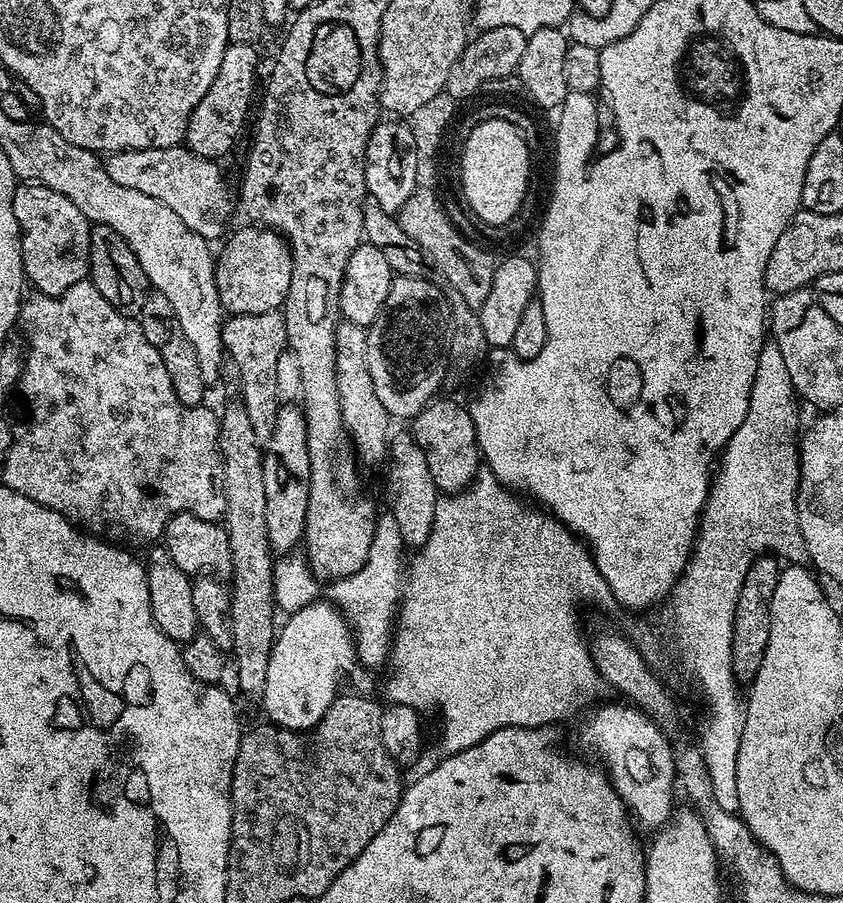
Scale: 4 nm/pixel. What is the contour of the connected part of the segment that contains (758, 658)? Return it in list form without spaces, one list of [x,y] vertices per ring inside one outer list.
[[[761,554],[746,570],[746,578],[742,578],[742,590],[738,590],[738,606],[734,608],[734,638],[732,639],[732,669],[737,681],[751,682],[758,674],[758,666],[762,666],[762,658],[766,654],[766,642],[770,642],[770,602],[774,598],[774,586],[778,586],[778,578],[782,564],[772,554]]]

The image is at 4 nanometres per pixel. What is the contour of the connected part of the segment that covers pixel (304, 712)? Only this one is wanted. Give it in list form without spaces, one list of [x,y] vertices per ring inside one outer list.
[[[315,602],[291,613],[286,619],[288,621],[285,622],[284,629],[281,627],[275,633],[272,644],[262,705],[268,715],[265,717],[271,723],[289,728],[292,732],[307,732],[319,724],[326,710],[330,710],[330,706],[336,701],[344,675],[358,664],[353,629],[339,608],[331,602],[325,604],[324,612],[320,612],[320,604]]]

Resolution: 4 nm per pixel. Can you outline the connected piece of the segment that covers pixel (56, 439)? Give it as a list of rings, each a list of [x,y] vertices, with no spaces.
[[[87,279],[70,286],[70,290],[66,290],[60,296],[29,295],[21,303],[18,328],[24,331],[23,343],[26,345],[24,369],[18,385],[18,396],[24,401],[20,404],[20,413],[17,414],[16,420],[14,416],[11,421],[12,445],[8,455],[2,460],[2,483],[7,488],[62,514],[77,528],[87,530],[91,535],[117,546],[148,543],[151,545],[159,541],[170,518],[174,518],[180,512],[188,512],[191,516],[203,520],[220,522],[225,519],[226,495],[223,493],[223,462],[220,460],[218,442],[220,417],[215,411],[212,413],[208,406],[191,408],[178,402],[178,394],[174,394],[174,386],[170,382],[170,374],[166,374],[162,354],[158,354],[158,350],[154,350],[154,346],[146,342],[139,319],[125,316],[117,308],[110,306],[110,302],[106,302],[106,298],[98,294],[91,279]]]

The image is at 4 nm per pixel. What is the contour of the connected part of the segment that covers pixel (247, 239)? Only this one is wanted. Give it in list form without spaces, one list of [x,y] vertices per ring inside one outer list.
[[[247,227],[238,229],[232,237],[229,235],[223,241],[224,249],[215,257],[218,298],[228,316],[266,314],[283,309],[290,290],[292,251],[288,249],[287,240],[270,228]]]

